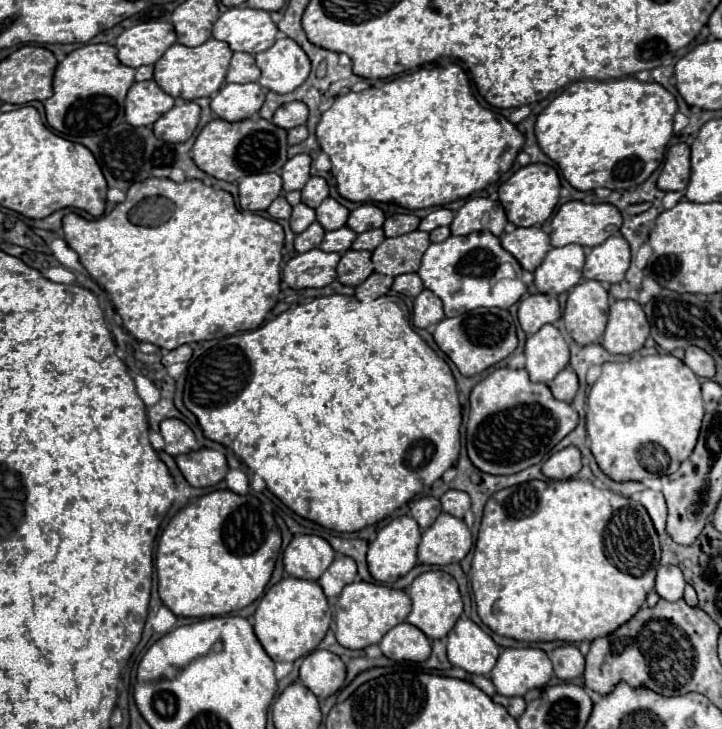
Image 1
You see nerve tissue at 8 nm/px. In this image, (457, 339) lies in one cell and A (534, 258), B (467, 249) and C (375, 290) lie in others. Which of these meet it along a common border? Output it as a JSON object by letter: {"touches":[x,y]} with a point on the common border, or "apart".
{"A":"apart","B":{"touches":[477,307]},"C":"apart"}

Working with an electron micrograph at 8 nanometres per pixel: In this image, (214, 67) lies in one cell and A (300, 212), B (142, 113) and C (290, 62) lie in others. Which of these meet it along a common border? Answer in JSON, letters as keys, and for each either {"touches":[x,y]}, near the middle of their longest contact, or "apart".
{"A":"apart","B":{"touches":[164,91]},"C":"apart"}

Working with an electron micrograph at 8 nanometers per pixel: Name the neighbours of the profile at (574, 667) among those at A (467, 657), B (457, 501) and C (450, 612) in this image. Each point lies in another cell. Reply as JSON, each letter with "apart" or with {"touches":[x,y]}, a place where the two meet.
{"A":"apart","B":"apart","C":"apart"}

